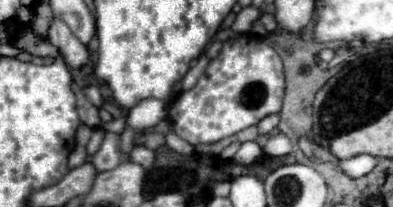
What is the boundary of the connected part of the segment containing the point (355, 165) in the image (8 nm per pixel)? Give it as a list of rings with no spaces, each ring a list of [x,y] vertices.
[[[360,154],[360,156],[352,156],[352,158],[346,158],[346,160],[338,160],[338,166],[340,170],[350,176],[350,178],[360,178],[360,176],[366,176],[368,172],[374,170],[376,166],[376,158],[374,156],[368,156],[368,154]]]

